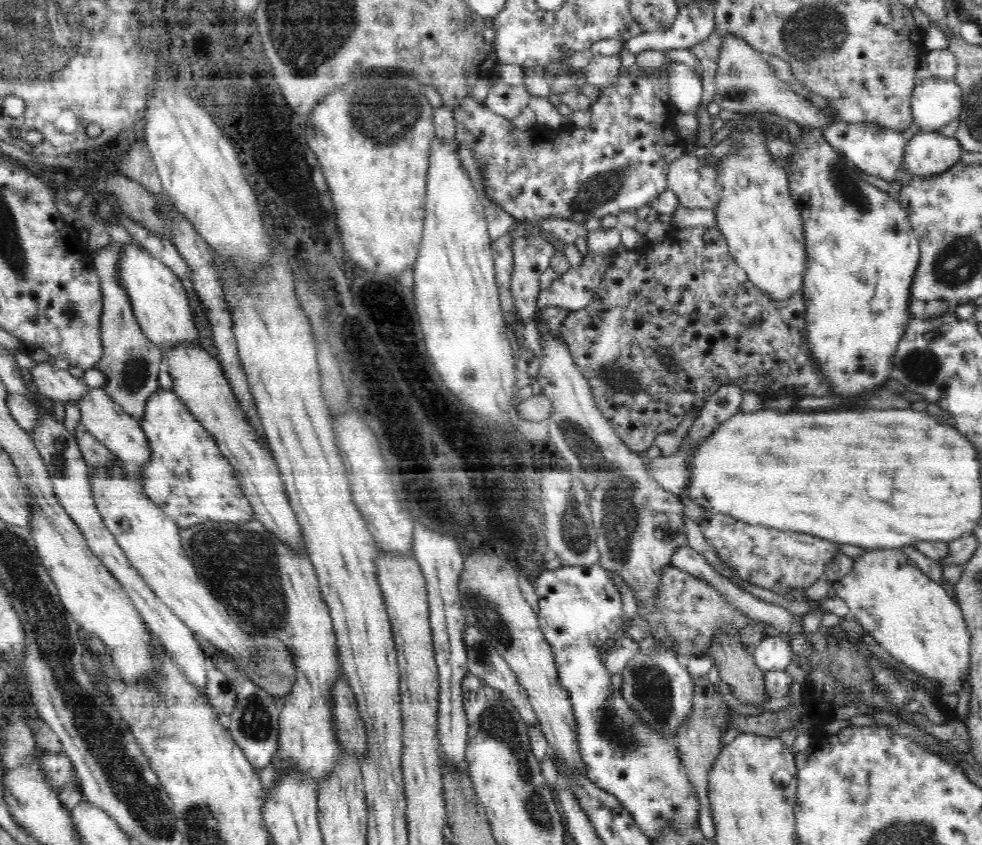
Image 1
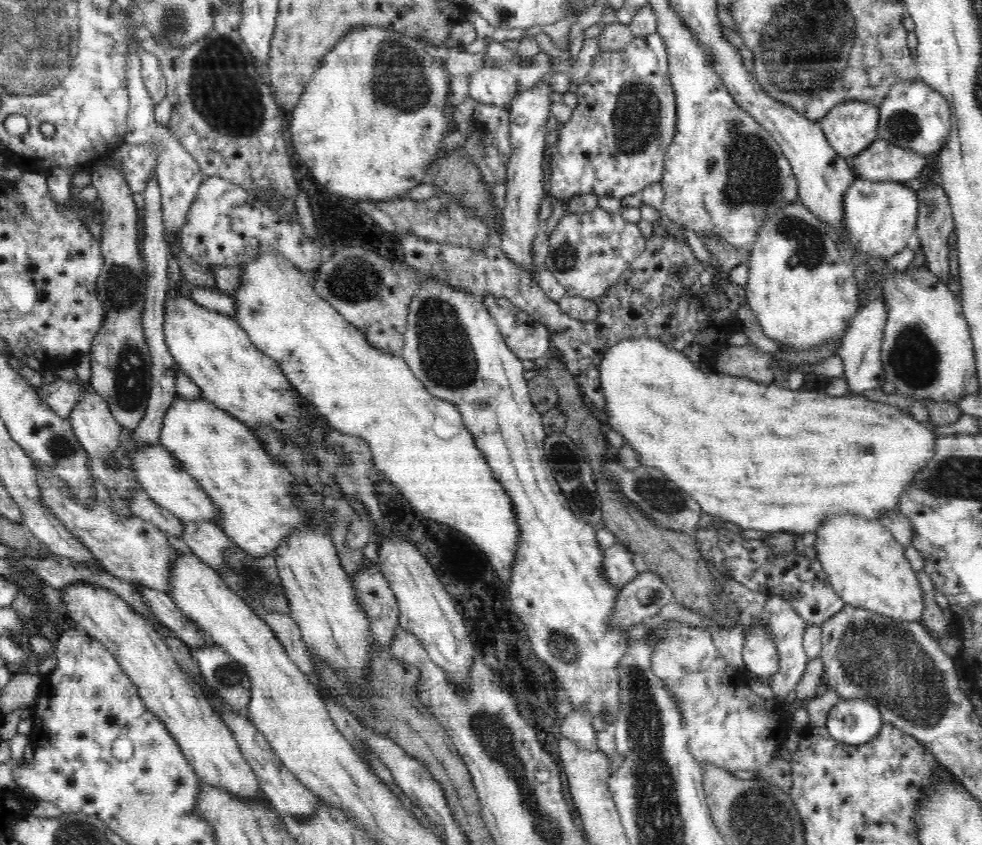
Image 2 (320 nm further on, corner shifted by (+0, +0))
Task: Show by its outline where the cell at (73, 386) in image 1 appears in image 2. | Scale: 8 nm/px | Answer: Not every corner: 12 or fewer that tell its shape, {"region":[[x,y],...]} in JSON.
{"region":[[90,383],[70,414],[89,456],[110,460],[124,428]]}

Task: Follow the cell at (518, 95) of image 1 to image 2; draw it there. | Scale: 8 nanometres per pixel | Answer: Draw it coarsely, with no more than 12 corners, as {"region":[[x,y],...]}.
{"region":[[481,66],[469,96],[506,107],[518,90],[516,72]]}

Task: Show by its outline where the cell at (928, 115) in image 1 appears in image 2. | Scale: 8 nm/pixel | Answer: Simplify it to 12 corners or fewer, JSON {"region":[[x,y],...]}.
{"region":[[922,80],[880,103],[877,138],[930,157],[950,103]]}

